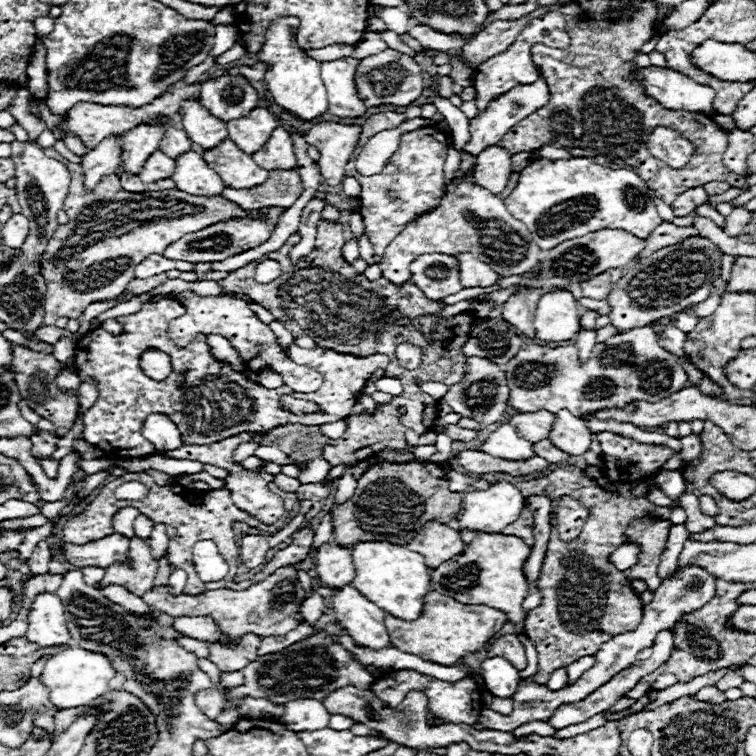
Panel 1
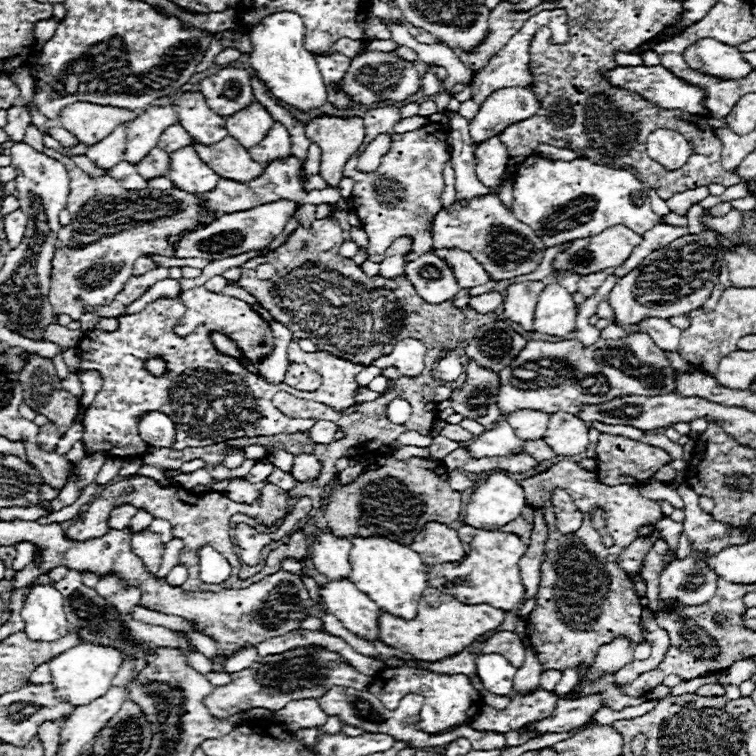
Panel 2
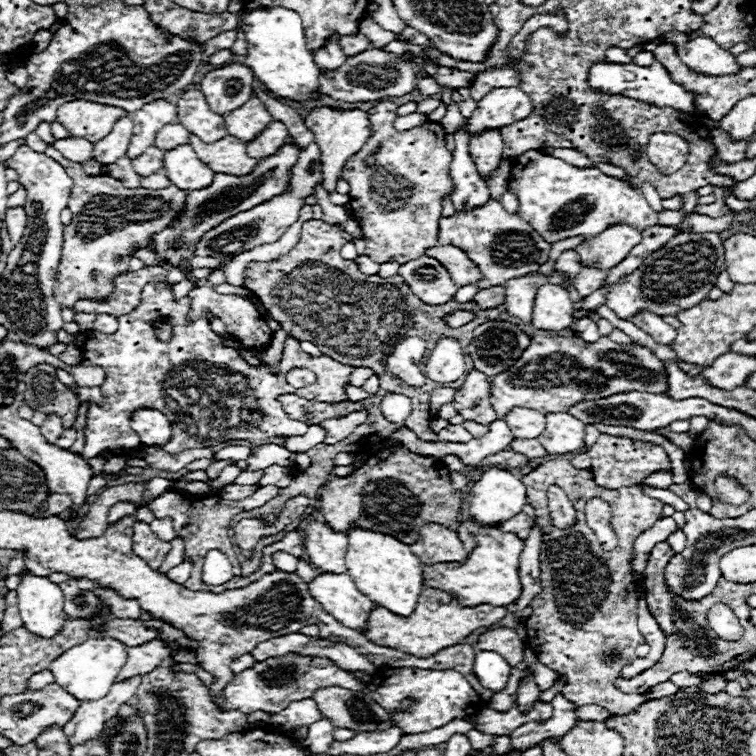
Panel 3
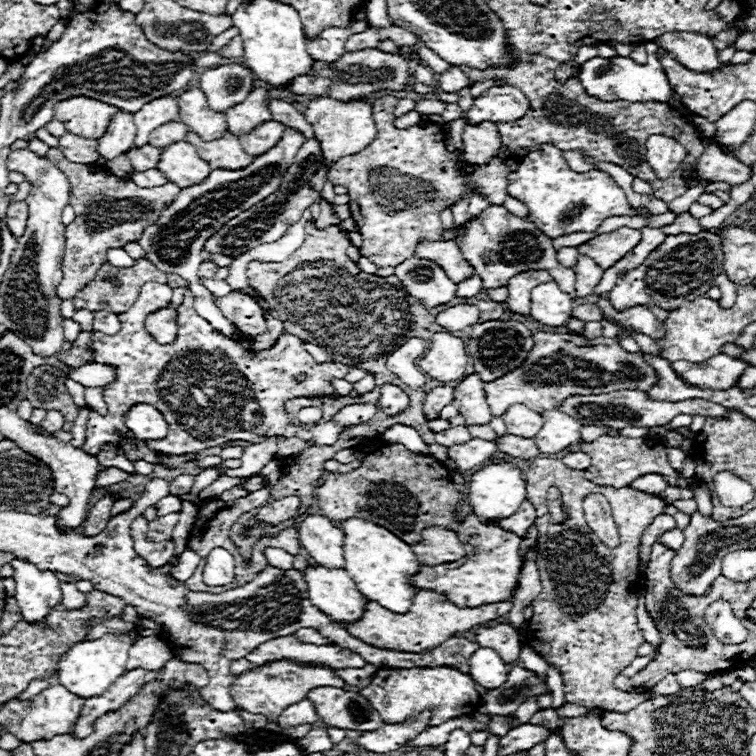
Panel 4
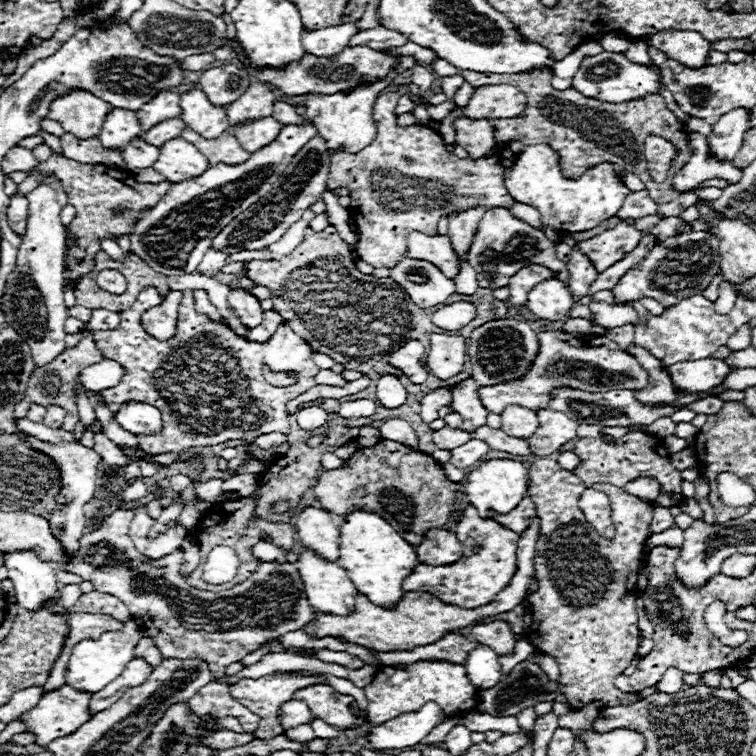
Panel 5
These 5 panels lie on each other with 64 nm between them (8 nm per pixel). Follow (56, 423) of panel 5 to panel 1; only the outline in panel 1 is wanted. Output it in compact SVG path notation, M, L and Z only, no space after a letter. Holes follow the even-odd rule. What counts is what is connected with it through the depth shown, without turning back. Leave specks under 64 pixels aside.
M40 432L32 436L32 456L34 458L50 458L56 450L56 442L54 436L50 436L48 432Z

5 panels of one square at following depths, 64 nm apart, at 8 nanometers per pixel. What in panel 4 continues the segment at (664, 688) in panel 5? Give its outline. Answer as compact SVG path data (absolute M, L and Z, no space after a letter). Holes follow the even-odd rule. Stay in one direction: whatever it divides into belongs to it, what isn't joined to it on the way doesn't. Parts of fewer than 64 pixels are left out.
M669 674L660 681L656 686L650 689L651 696L660 696L660 695L672 695L678 692L678 682L676 680L675 674Z

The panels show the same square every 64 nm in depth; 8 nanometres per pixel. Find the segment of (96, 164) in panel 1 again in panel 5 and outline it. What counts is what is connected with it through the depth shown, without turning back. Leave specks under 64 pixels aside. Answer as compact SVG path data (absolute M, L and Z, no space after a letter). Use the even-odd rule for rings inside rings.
M114 108L102 126L102 134L98 136L102 146L108 150L124 150L124 146L130 144L130 140L138 138L140 124L136 120L136 112Z

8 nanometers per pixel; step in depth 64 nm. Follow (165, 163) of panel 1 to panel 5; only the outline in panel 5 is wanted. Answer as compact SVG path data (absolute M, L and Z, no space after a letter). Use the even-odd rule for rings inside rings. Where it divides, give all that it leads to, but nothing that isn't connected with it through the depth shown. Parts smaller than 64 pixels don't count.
M140 138L132 140L124 148L124 152L122 152L122 156L124 156L124 160L126 160L126 164L128 164L130 170L150 168L158 160L158 154L160 154L160 150L156 146L150 146L144 140L140 140Z

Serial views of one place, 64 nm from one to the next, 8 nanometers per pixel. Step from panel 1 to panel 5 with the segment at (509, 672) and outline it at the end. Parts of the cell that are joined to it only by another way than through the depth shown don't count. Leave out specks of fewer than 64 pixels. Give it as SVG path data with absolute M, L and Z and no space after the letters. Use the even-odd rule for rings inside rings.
M488 646L474 648L468 654L464 666L466 666L470 682L474 682L474 686L478 686L478 690L494 688L504 678L502 666L498 662L498 654Z

